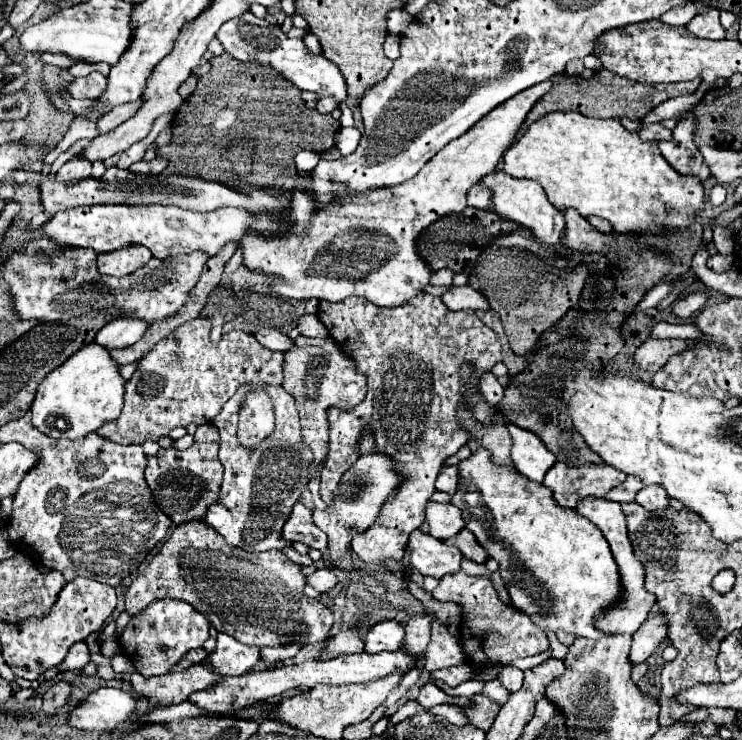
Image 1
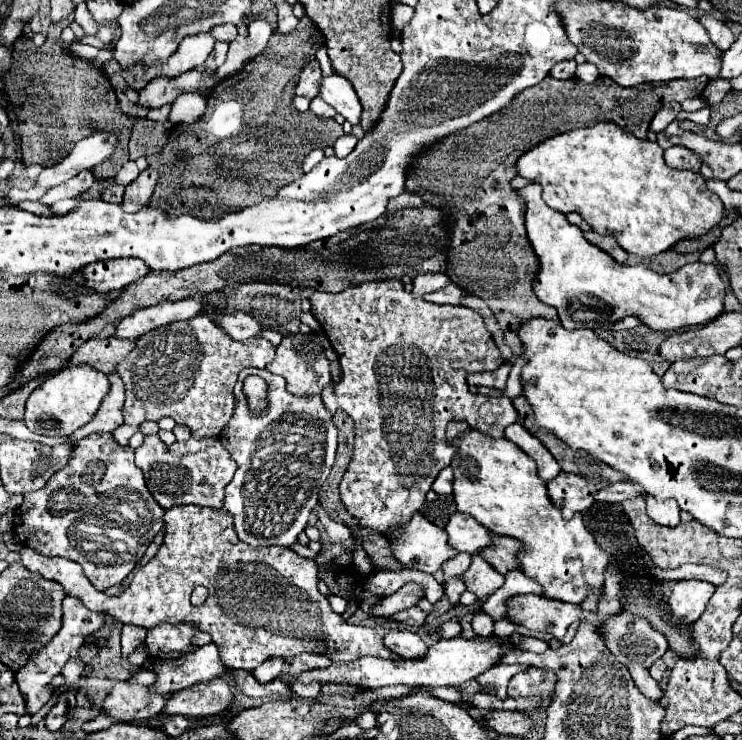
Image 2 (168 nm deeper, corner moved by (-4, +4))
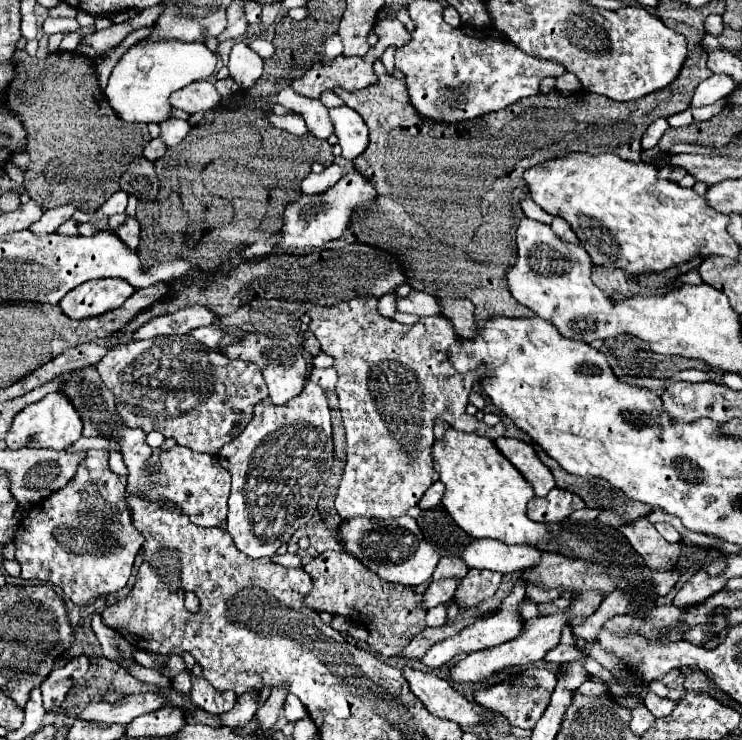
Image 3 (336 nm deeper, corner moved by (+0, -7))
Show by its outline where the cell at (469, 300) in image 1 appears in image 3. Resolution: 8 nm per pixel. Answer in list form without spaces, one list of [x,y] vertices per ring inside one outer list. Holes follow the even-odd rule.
[[[412,290],[408,298],[398,298],[398,312],[416,314],[416,316],[438,316],[442,314],[438,308],[438,298]]]

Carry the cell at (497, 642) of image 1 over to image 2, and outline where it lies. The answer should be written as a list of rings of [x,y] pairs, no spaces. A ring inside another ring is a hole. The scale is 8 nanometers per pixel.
[[[474,555],[472,565],[464,573],[464,583],[470,593],[474,593],[478,599],[484,599],[502,587],[504,575],[500,575],[484,557]]]

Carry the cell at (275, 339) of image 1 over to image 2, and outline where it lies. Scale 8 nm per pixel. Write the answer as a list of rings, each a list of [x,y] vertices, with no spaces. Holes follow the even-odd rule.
[[[236,311],[236,313],[226,313],[226,315],[216,315],[212,319],[226,335],[234,337],[236,341],[244,341],[244,339],[250,339],[254,335],[260,333],[260,325],[256,323],[254,317],[242,313],[242,311]]]

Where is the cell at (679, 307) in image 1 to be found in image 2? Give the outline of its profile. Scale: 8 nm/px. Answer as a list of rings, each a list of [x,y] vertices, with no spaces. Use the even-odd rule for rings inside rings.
[[[530,183],[518,193],[526,199],[526,231],[530,245],[538,257],[538,273],[532,281],[534,295],[550,305],[556,307],[560,323],[566,329],[598,329],[610,323],[620,321],[626,315],[638,317],[644,325],[648,325],[654,331],[678,331],[684,327],[696,327],[696,325],[706,325],[714,321],[718,315],[724,311],[724,295],[726,295],[726,285],[720,279],[716,265],[704,265],[704,263],[688,263],[668,275],[660,275],[652,271],[644,263],[636,265],[620,265],[616,263],[608,253],[602,249],[596,249],[596,245],[588,243],[582,235],[582,231],[590,231],[590,225],[578,215],[578,213],[568,213],[566,217],[560,211],[550,209],[542,197],[540,197],[540,185]]]

